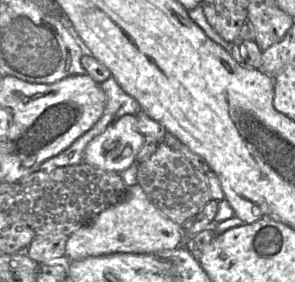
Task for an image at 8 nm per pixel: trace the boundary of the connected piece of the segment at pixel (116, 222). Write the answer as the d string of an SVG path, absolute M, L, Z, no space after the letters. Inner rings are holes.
M136 184L127 188L121 201L72 233L66 241L65 255L68 261L76 261L113 253L148 254L177 248L183 239L182 227L163 215Z

